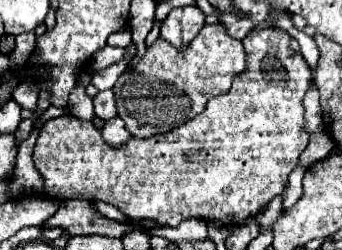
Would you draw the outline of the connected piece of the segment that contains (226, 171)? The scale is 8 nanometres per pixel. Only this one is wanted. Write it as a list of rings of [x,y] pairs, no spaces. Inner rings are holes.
[[[257,28],[243,40],[247,68],[237,74],[227,94],[211,98],[207,108],[187,124],[151,138],[135,138],[121,148],[107,146],[93,122],[77,120],[69,114],[45,122],[35,148],[33,164],[43,178],[41,192],[55,200],[107,202],[119,208],[127,220],[155,220],[161,226],[179,226],[187,218],[205,218],[239,226],[259,214],[273,196],[281,194],[289,172],[299,164],[299,154],[309,144],[305,130],[303,96],[311,86],[311,68],[301,56],[299,44],[287,32],[275,28]]]

